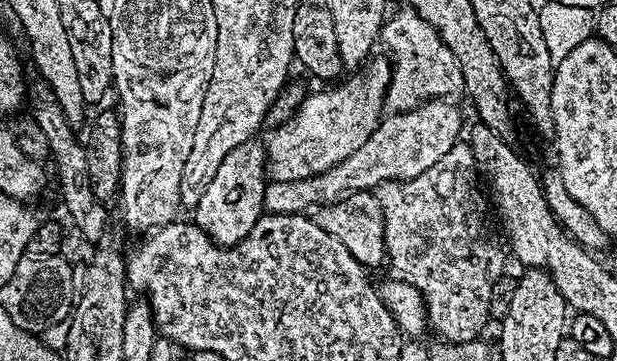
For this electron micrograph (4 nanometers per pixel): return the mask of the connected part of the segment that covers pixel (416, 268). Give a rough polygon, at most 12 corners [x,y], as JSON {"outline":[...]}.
{"outline":[[446,172],[376,188],[393,278],[472,341],[506,258],[488,197]]}

